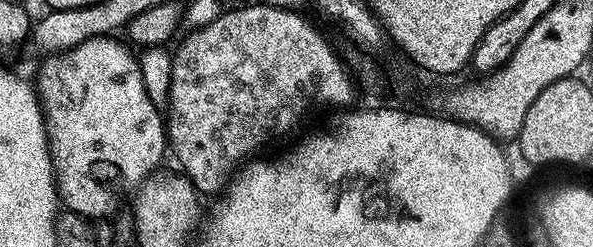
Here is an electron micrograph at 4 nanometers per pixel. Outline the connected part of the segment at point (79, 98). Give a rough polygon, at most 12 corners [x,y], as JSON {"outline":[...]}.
{"outline":[[113,36],[35,89],[72,213],[113,214],[167,158],[167,122]]}

